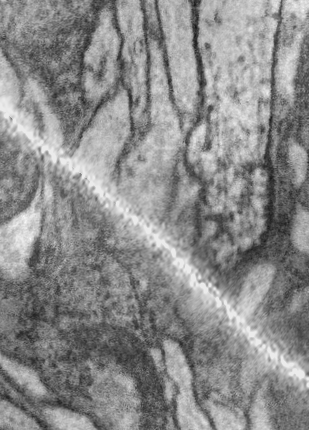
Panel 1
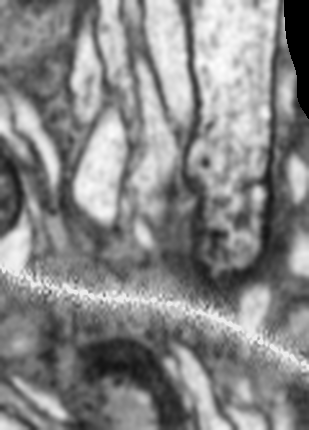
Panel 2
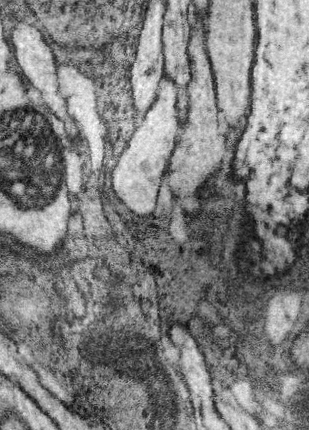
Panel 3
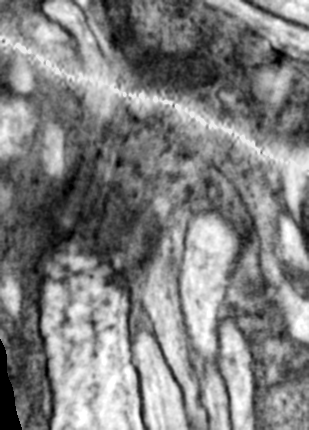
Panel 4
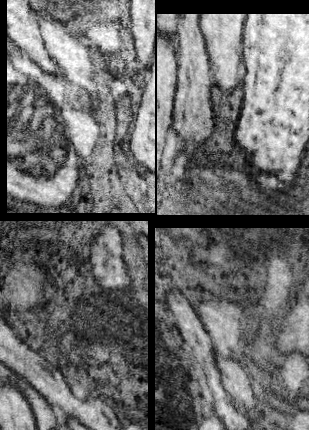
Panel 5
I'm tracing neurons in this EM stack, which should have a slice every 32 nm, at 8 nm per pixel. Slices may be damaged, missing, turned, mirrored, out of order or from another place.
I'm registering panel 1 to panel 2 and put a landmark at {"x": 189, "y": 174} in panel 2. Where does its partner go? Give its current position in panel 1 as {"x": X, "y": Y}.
{"x": 192, "y": 158}

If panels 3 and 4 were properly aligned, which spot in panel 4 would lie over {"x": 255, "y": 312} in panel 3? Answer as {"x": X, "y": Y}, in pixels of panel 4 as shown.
{"x": 74, "y": 148}

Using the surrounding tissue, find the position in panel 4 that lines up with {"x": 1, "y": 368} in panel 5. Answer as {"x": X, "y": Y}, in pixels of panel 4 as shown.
{"x": 276, "y": 10}

